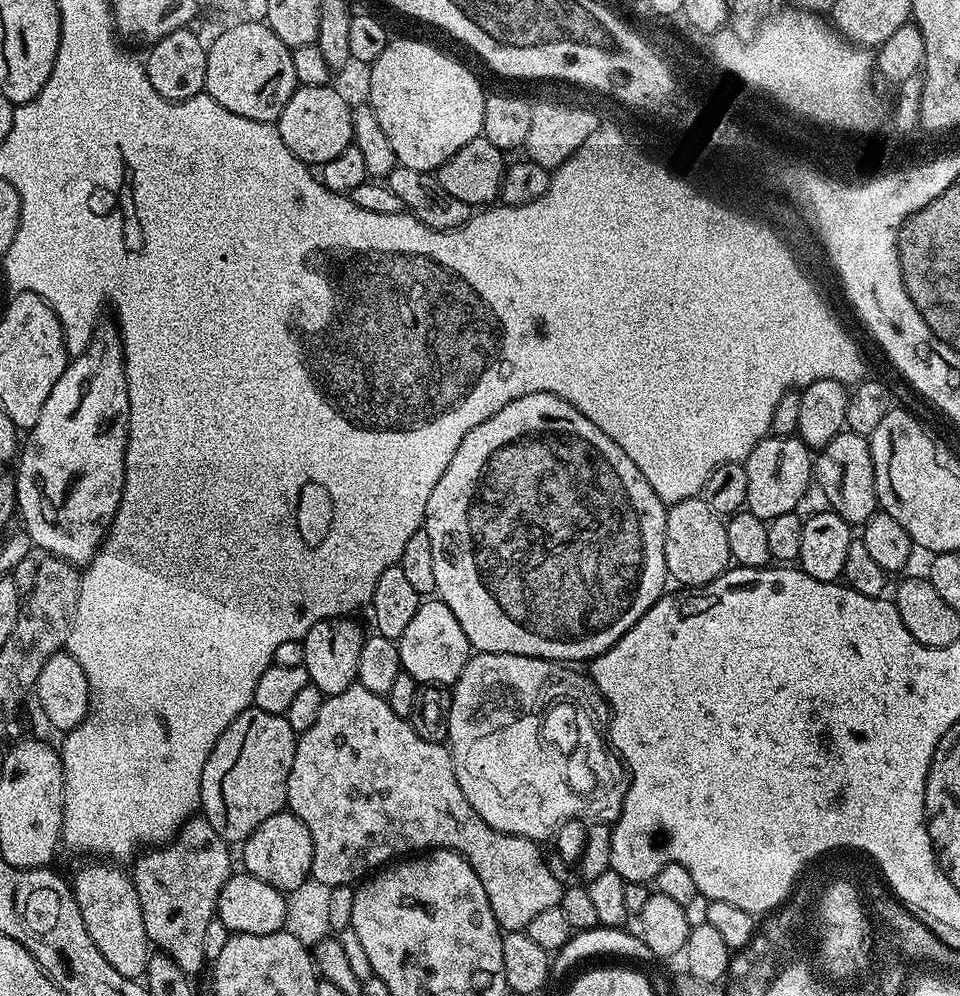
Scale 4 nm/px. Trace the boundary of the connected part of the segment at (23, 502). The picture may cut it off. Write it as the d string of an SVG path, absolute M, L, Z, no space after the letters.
M104 328L92 340L92 345L73 359L68 368L54 382L54 390L50 390L50 398L46 398L46 406L42 406L42 414L38 414L38 422L30 429L28 445L23 445L18 456L18 463L14 468L16 477L16 503L18 505L19 519L24 519L23 531L28 533L33 545L37 549L45 548L45 553L59 556L62 560L68 560L77 566L87 566L92 563L100 546L104 542L104 537L108 535L109 528L112 527L112 517L115 516L120 499L124 493L124 447L128 444L128 374L124 366L124 349L117 329Z

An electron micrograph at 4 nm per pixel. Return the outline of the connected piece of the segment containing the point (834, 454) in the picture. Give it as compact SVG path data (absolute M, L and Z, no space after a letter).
M850 431L838 433L814 456L814 480L828 499L827 507L836 512L847 524L862 526L878 510L876 479L872 465L872 445L869 437Z

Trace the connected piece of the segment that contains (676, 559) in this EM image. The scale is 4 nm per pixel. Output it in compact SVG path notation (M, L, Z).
M703 498L680 500L668 508L664 531L664 557L669 577L680 586L707 586L729 567L728 543L724 533L725 521L711 512Z

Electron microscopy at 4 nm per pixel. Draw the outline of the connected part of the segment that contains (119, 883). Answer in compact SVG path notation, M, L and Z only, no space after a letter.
M96 862L100 864L84 864L76 872L76 877L71 877L70 887L72 895L76 897L78 902L78 910L82 910L82 922L86 922L86 930L90 930L90 938L94 938L94 946L98 946L98 950L102 954L102 958L106 958L106 962L110 962L110 966L114 966L114 970L118 970L118 974L122 974L131 980L140 980L147 973L148 957L150 955L150 941L146 934L146 926L142 922L142 906L138 902L138 894L136 893L136 885L132 883L132 877L127 871L123 872L123 867L117 866L112 862Z

